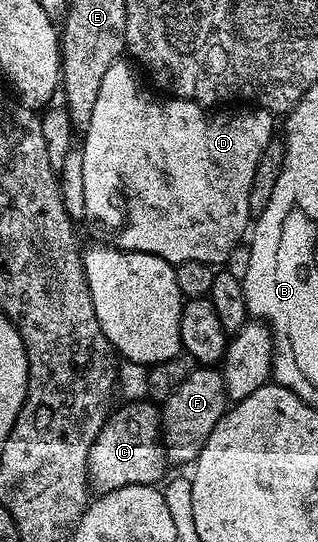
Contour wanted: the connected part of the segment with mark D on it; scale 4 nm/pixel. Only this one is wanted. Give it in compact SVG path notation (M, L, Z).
M122 60L107 68L91 124L83 131L85 147L80 147L79 153L83 160L85 218L98 222L109 237L106 239L118 250L147 252L174 264L187 260L224 263L230 252L242 245L250 229L251 180L255 180L255 168L267 144L274 141L274 115L260 108L206 108L172 96L162 97L160 102L127 62Z

